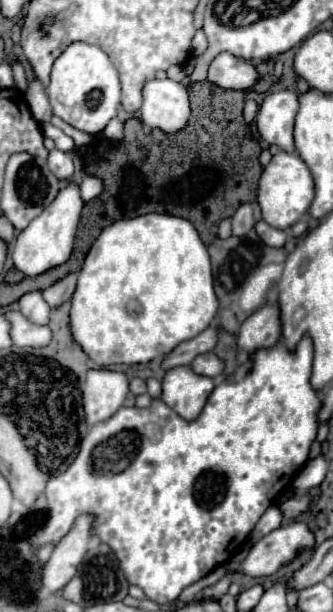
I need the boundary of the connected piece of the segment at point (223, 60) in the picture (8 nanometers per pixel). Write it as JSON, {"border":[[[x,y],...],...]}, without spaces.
{"border":[[[221,52],[211,64],[209,64],[209,82],[221,86],[221,88],[235,88],[235,90],[247,90],[257,80],[259,74],[253,64],[245,62],[243,58],[235,58],[233,54]]]}

